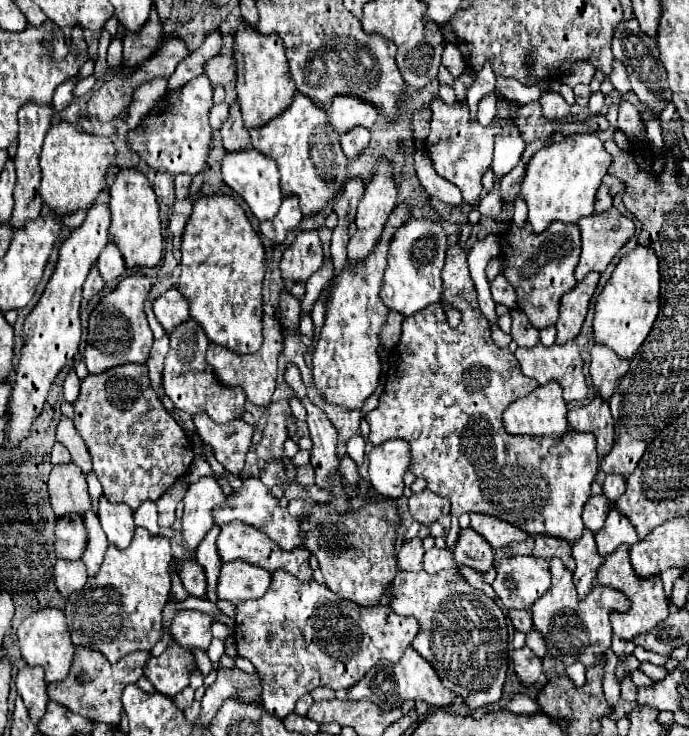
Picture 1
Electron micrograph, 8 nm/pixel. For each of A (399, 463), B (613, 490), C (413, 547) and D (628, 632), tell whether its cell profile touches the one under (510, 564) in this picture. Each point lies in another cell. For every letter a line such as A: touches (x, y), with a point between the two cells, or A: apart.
A: apart
B: apart
C: apart
D: apart

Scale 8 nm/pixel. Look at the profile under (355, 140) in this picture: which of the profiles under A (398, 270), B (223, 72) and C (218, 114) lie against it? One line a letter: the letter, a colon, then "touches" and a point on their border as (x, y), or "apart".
A: apart
B: apart
C: apart

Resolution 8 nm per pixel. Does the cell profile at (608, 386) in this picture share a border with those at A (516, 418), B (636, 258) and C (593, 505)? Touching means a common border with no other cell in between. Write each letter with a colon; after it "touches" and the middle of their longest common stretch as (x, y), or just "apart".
A: apart
B: touches (612, 351)
C: apart

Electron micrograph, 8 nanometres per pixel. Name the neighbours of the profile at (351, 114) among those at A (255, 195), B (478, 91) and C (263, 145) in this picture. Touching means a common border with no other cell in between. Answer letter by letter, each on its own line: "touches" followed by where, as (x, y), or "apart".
A: apart
B: apart
C: touches (330, 125)

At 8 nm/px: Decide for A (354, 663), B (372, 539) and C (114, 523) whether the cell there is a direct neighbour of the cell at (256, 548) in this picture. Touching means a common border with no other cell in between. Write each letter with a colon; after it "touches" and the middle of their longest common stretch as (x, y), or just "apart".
A: touches (291, 575)
B: touches (308, 549)
C: apart

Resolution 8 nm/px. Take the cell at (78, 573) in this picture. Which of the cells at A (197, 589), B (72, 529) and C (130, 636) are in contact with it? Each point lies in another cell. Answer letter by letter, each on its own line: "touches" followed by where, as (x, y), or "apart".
A: apart
B: touches (69, 559)
C: touches (79, 590)

